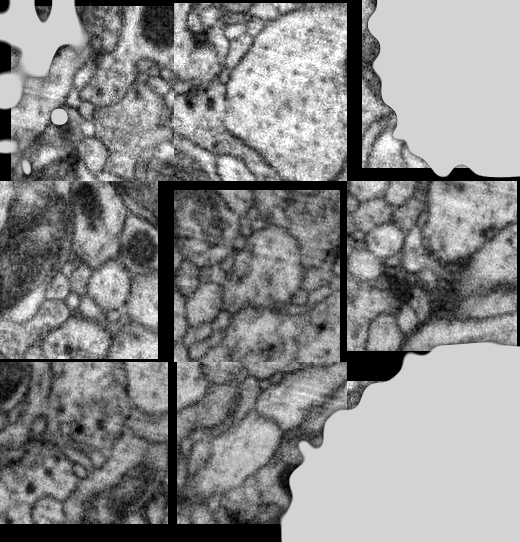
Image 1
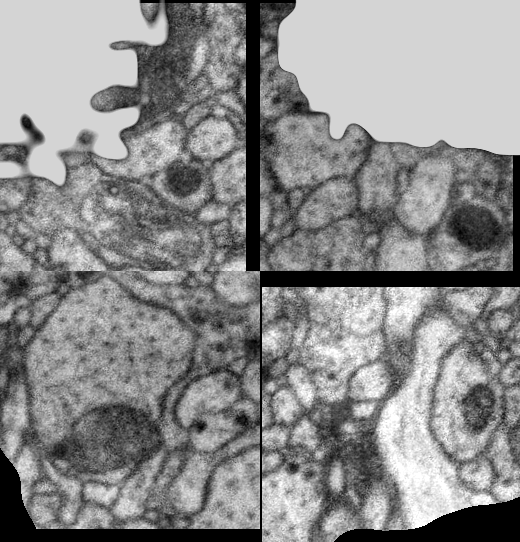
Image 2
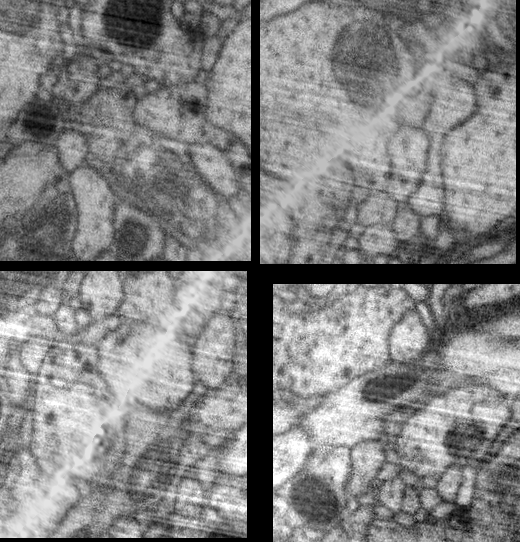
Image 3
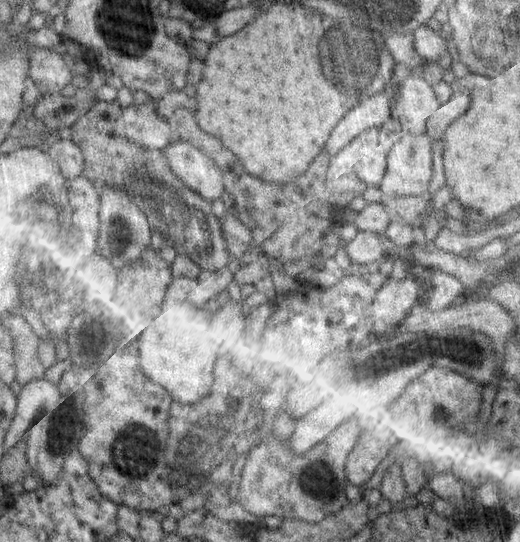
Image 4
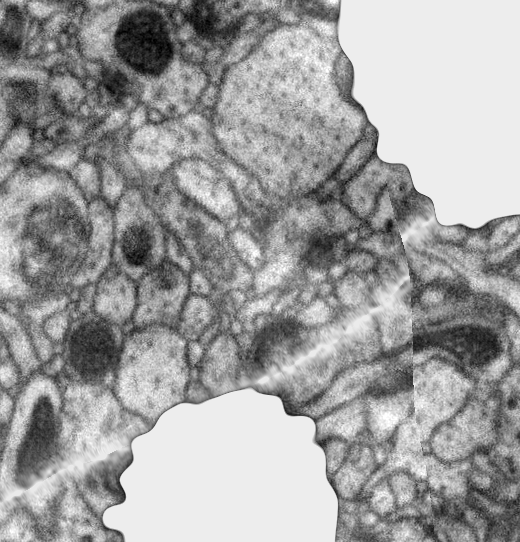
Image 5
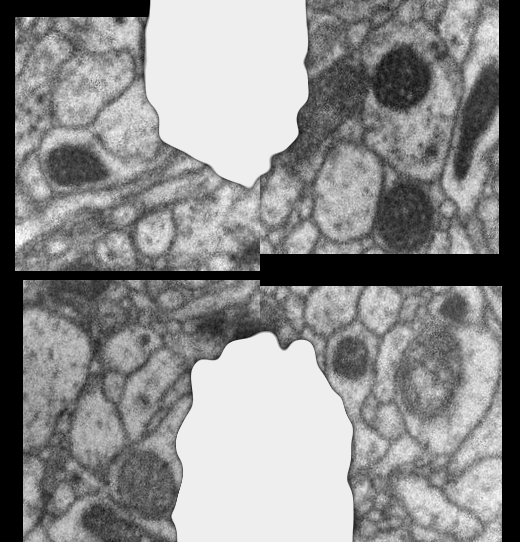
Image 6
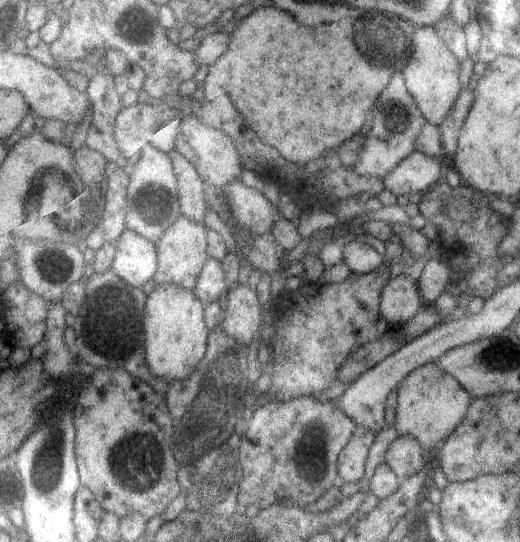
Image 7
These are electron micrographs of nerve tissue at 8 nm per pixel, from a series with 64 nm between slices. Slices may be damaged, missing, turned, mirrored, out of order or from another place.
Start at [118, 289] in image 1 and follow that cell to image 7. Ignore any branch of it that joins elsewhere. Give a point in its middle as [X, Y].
[134, 257]

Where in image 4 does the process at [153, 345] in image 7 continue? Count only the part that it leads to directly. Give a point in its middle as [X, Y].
[177, 348]

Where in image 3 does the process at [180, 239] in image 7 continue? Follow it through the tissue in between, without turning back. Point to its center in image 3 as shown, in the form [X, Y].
[148, 300]

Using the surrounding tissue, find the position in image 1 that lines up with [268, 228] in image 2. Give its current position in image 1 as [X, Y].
[216, 312]

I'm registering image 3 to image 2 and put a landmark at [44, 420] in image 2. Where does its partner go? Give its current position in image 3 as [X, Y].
[326, 14]

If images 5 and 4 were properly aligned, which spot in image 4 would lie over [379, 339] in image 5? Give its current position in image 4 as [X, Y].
[372, 312]

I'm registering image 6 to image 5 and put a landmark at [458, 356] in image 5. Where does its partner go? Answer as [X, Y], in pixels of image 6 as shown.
[98, 155]

